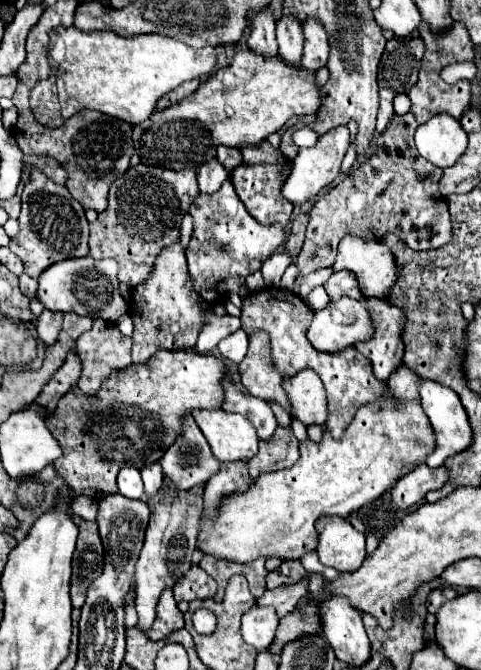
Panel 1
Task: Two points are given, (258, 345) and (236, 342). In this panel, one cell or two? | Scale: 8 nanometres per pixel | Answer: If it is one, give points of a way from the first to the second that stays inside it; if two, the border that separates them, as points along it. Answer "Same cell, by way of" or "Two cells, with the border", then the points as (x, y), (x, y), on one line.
Two cells, with the border (238, 364), (241, 363), (241, 361), (243, 361), (248, 351), (249, 338), (247, 335)

